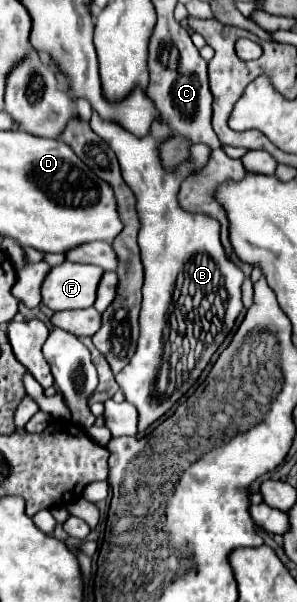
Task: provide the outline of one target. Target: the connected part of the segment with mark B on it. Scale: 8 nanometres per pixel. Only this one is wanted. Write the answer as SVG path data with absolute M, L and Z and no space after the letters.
M98 113L92 115L90 127L96 135L104 137L116 153L122 177L136 197L140 219L138 245L144 265L140 337L136 353L116 375L116 383L124 391L126 401L138 409L138 433L144 433L190 391L232 331L244 309L244 273L224 253L220 243L220 223L212 221L212 217L184 213L184 209L176 205L176 193L182 179L208 163L212 151L208 151L206 145L192 145L192 159L168 173L162 169L158 147L172 135L170 127L156 123L148 137L134 137L112 121L100 121Z

